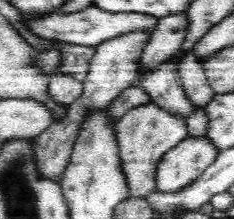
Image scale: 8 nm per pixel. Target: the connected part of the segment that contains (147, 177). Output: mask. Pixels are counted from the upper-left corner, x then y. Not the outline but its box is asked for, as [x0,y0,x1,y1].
[117,102,188,198]

